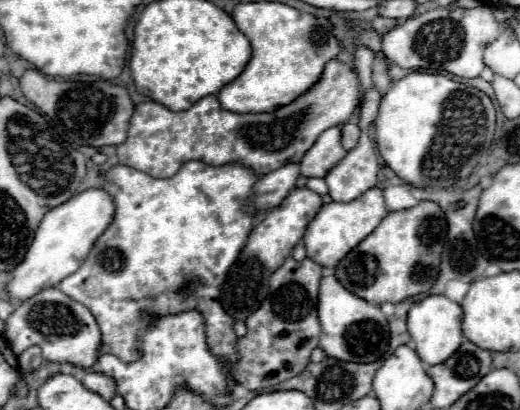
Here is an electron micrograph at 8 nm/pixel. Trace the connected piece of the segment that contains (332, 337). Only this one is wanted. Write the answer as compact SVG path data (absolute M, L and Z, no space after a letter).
M324 276L320 280L320 296L318 296L318 320L322 326L320 348L338 360L344 362L376 362L388 350L390 330L388 318L382 314L378 304L370 304L352 292L346 292L342 284L334 276Z

